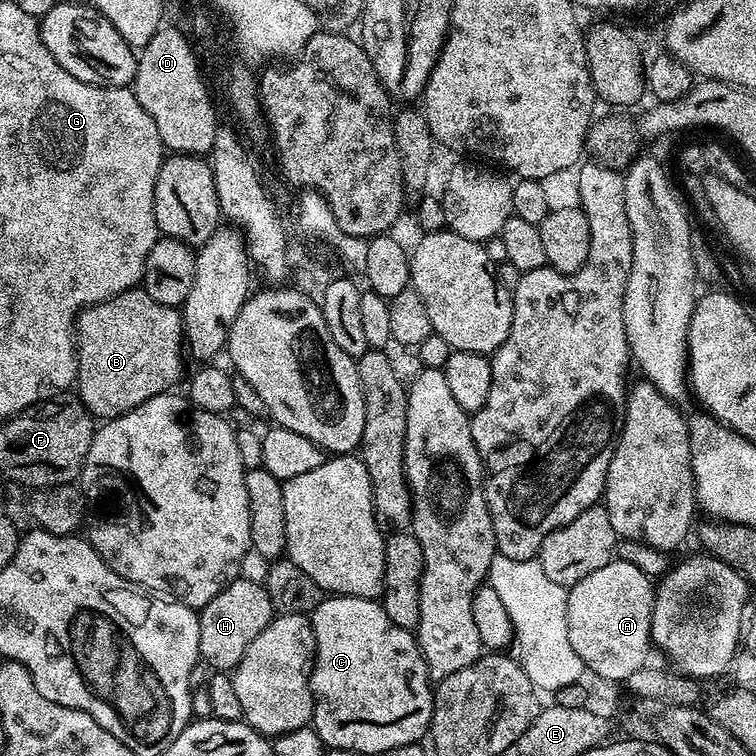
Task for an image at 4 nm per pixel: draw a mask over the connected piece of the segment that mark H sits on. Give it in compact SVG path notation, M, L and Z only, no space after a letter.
M237 578L230 582L206 606L199 609L200 625L198 626L198 646L200 660L208 663L212 670L232 670L246 654L250 642L266 630L272 620L274 609L270 594L263 583L256 580Z

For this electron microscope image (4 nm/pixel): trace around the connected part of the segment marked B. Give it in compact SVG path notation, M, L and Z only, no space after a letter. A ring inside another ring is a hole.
M140 286L126 290L109 300L104 300L101 304L88 305L76 318L74 339L76 342L76 382L74 388L88 411L92 413L93 417L99 418L101 421L112 420L116 416L121 416L138 406L142 406L142 402L146 402L158 394L173 391L177 387L175 384L179 382L180 375L184 372L184 360L180 357L180 348L182 352L182 345L186 340L183 315L176 308L166 306L162 302L154 302L154 298L150 298L150 294L146 294L143 287Z

